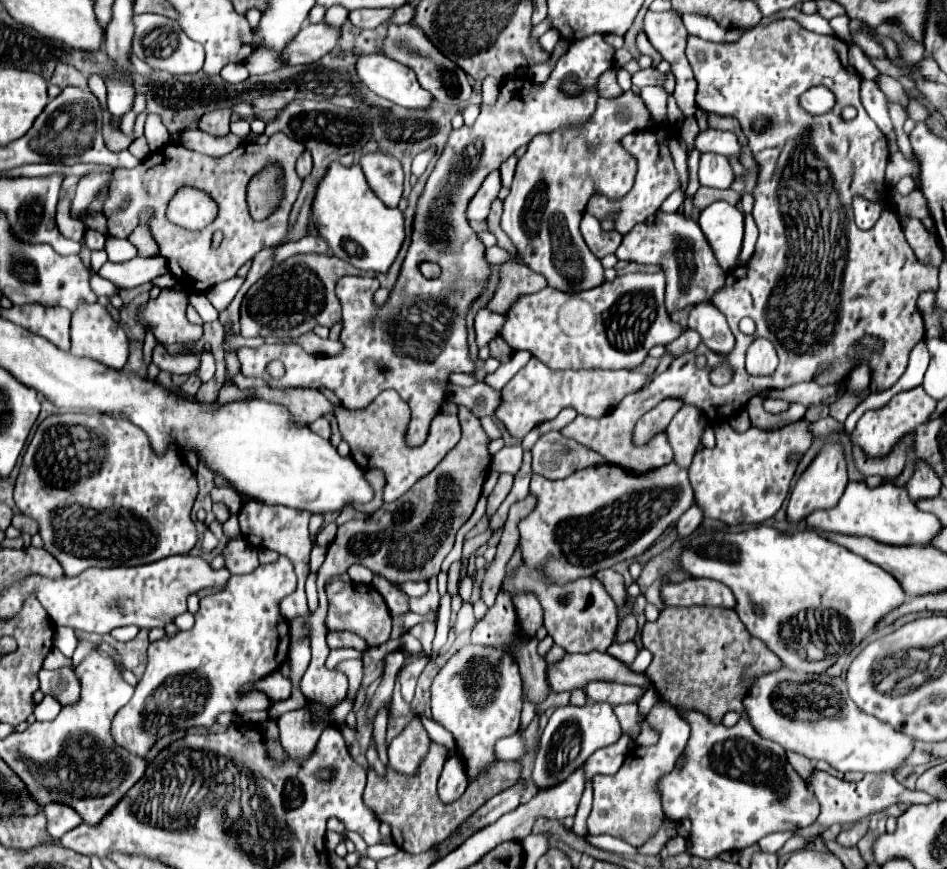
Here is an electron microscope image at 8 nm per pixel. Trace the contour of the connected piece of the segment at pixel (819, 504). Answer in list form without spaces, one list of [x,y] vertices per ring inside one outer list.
[[[826,444],[820,454],[812,460],[812,464],[806,468],[806,472],[800,476],[800,480],[796,482],[790,500],[788,500],[788,508],[786,508],[786,522],[788,524],[800,524],[804,518],[808,518],[808,514],[816,512],[816,510],[828,510],[834,508],[838,504],[838,500],[842,498],[842,492],[848,484],[848,476],[846,476],[846,460],[842,454],[840,444]]]

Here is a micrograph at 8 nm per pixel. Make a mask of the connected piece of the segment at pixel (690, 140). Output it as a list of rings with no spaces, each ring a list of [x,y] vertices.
[[[695,116],[685,118],[680,129],[680,136],[687,144],[687,154],[694,150],[695,139],[700,132],[700,128]]]

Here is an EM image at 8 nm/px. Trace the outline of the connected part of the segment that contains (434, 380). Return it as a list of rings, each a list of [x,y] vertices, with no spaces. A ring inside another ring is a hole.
[[[592,34],[570,44],[570,50],[558,60],[544,84],[534,84],[528,78],[512,78],[500,88],[494,104],[482,102],[480,116],[472,126],[452,130],[448,144],[426,182],[416,208],[412,244],[388,302],[380,310],[374,308],[372,294],[378,288],[376,278],[344,276],[336,286],[336,294],[342,302],[344,322],[340,332],[340,340],[344,342],[342,354],[308,354],[300,346],[278,344],[240,348],[238,358],[242,364],[242,374],[258,376],[266,380],[268,386],[278,390],[328,388],[340,398],[340,404],[350,410],[366,408],[382,390],[392,388],[402,396],[402,400],[408,402],[412,410],[408,444],[422,444],[428,434],[430,420],[440,412],[448,374],[470,374],[476,370],[468,358],[464,312],[468,304],[482,292],[490,268],[484,260],[484,244],[478,240],[476,232],[466,220],[468,200],[472,194],[476,194],[488,172],[500,168],[506,158],[510,158],[520,146],[526,146],[536,134],[552,132],[560,126],[572,126],[586,120],[596,108],[596,82],[600,74],[612,66],[612,60],[614,48],[606,44],[600,34]],[[568,76],[576,76],[576,82],[582,88],[580,94],[570,96],[562,92],[562,84],[568,80]],[[426,260],[442,266],[440,278],[426,280],[422,276],[420,264]],[[270,360],[284,362],[286,374],[280,380],[272,380],[266,374],[266,364]]]

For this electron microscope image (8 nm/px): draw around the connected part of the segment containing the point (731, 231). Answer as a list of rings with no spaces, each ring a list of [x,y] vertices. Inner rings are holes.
[[[714,202],[700,212],[698,220],[720,268],[726,272],[736,268],[736,258],[742,250],[744,214],[728,202]]]

